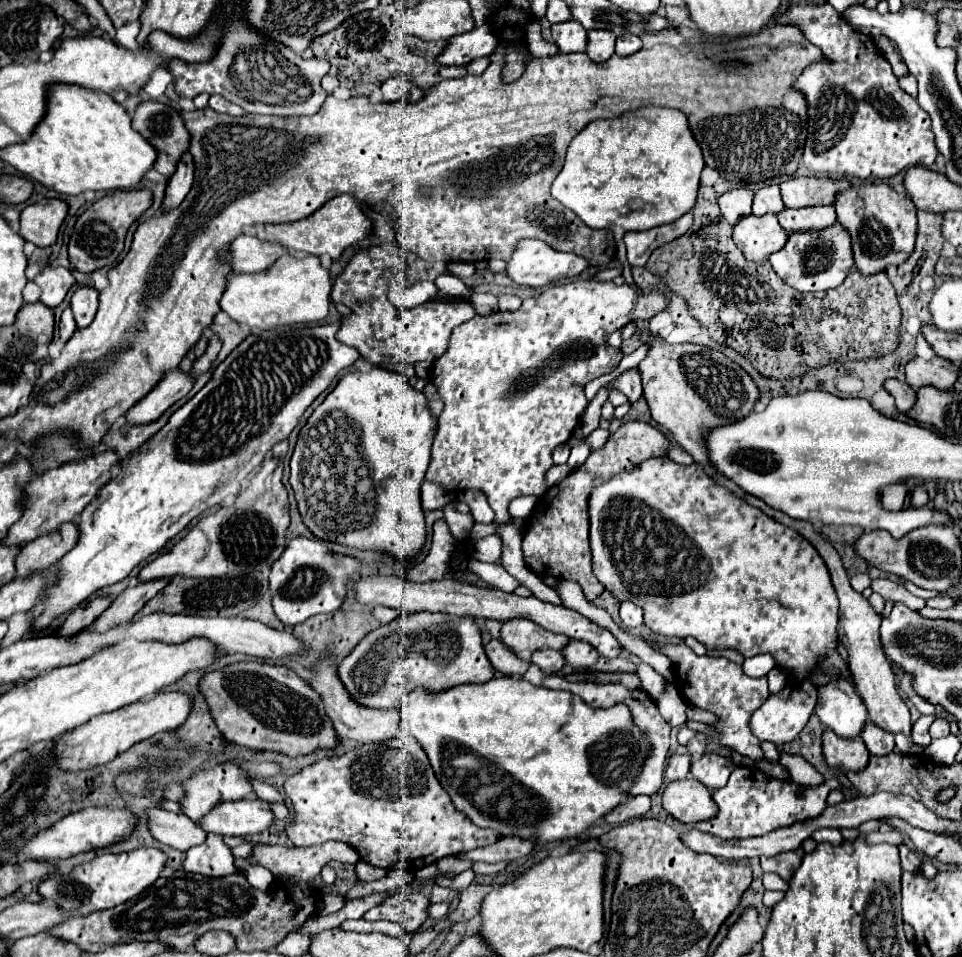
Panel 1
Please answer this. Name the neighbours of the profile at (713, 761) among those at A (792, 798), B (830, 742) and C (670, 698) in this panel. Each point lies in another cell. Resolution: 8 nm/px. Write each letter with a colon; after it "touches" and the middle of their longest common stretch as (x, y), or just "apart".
A: touches (727, 781)
B: apart
C: apart

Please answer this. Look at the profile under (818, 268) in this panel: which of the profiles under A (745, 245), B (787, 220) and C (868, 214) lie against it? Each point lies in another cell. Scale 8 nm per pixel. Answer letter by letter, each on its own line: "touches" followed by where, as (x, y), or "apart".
A: touches (779, 249)
B: touches (813, 229)
C: touches (849, 238)

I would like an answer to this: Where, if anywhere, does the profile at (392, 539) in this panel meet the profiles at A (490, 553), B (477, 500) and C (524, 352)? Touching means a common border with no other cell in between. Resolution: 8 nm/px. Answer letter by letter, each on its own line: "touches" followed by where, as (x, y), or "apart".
A: apart
B: apart
C: touches (431, 447)

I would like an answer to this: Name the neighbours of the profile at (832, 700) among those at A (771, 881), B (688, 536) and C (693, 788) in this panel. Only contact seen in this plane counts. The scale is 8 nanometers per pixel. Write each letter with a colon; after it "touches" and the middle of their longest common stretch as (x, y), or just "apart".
A: apart
B: touches (844, 679)
C: apart

